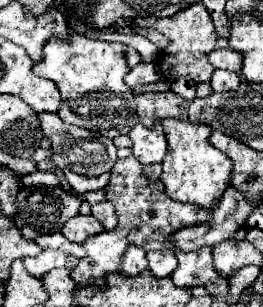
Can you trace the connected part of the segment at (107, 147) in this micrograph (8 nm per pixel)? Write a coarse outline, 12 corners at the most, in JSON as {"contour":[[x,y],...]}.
{"contour":[[40,112],[52,162],[80,176],[114,166],[110,138]]}

